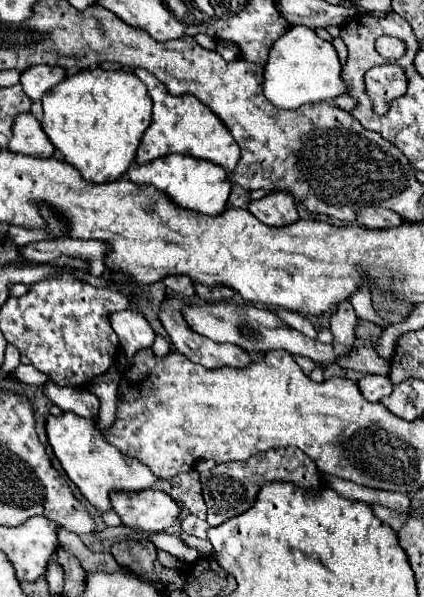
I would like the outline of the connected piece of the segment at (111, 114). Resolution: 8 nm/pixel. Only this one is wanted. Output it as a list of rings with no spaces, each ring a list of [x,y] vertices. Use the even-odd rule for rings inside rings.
[[[86,69],[76,75],[66,77],[52,91],[42,97],[44,117],[42,129],[52,141],[52,145],[64,155],[64,159],[80,171],[80,175],[90,183],[108,183],[120,179],[136,157],[136,149],[144,131],[152,119],[152,101],[144,83],[130,71],[104,71]]]

